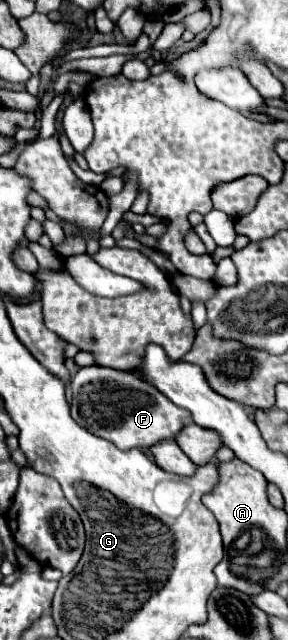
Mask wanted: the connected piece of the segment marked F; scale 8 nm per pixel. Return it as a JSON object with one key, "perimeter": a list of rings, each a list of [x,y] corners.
{"perimeter":[[[98,365],[82,367],[70,383],[72,417],[90,433],[114,443],[118,449],[144,449],[164,439],[174,439],[176,433],[190,421],[188,411],[178,411],[168,397],[154,385],[130,371],[118,371]]]}

